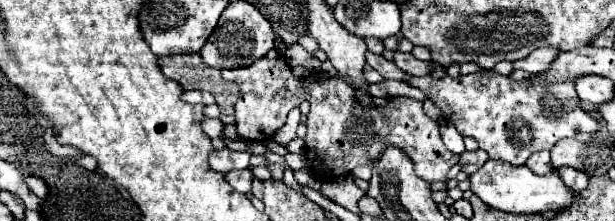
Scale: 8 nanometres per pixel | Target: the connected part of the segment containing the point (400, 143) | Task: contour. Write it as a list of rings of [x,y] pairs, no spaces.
[[[271,50],[265,58],[259,58],[257,62],[253,62],[247,68],[235,68],[235,70],[223,70],[221,72],[225,80],[235,80],[237,84],[241,84],[241,98],[235,104],[235,124],[237,124],[237,134],[243,140],[255,140],[259,142],[259,132],[265,136],[271,136],[273,132],[277,132],[277,128],[271,128],[271,110],[291,110],[295,106],[299,106],[301,102],[309,102],[311,104],[311,112],[307,114],[307,134],[311,134],[311,162],[309,168],[311,172],[315,172],[317,176],[345,176],[349,174],[355,166],[363,166],[363,164],[373,164],[377,160],[377,156],[381,156],[381,152],[389,146],[395,146],[399,150],[403,150],[409,160],[415,166],[415,174],[419,178],[423,178],[425,182],[445,182],[447,180],[447,172],[451,166],[455,166],[459,162],[457,154],[451,154],[439,134],[439,124],[435,120],[431,120],[425,112],[423,112],[423,102],[413,100],[413,98],[405,98],[405,96],[395,96],[389,98],[385,106],[361,106],[361,102],[357,100],[353,88],[349,88],[349,84],[345,84],[343,80],[309,80],[307,78],[295,78],[291,68],[285,64],[285,58],[277,52]]]

